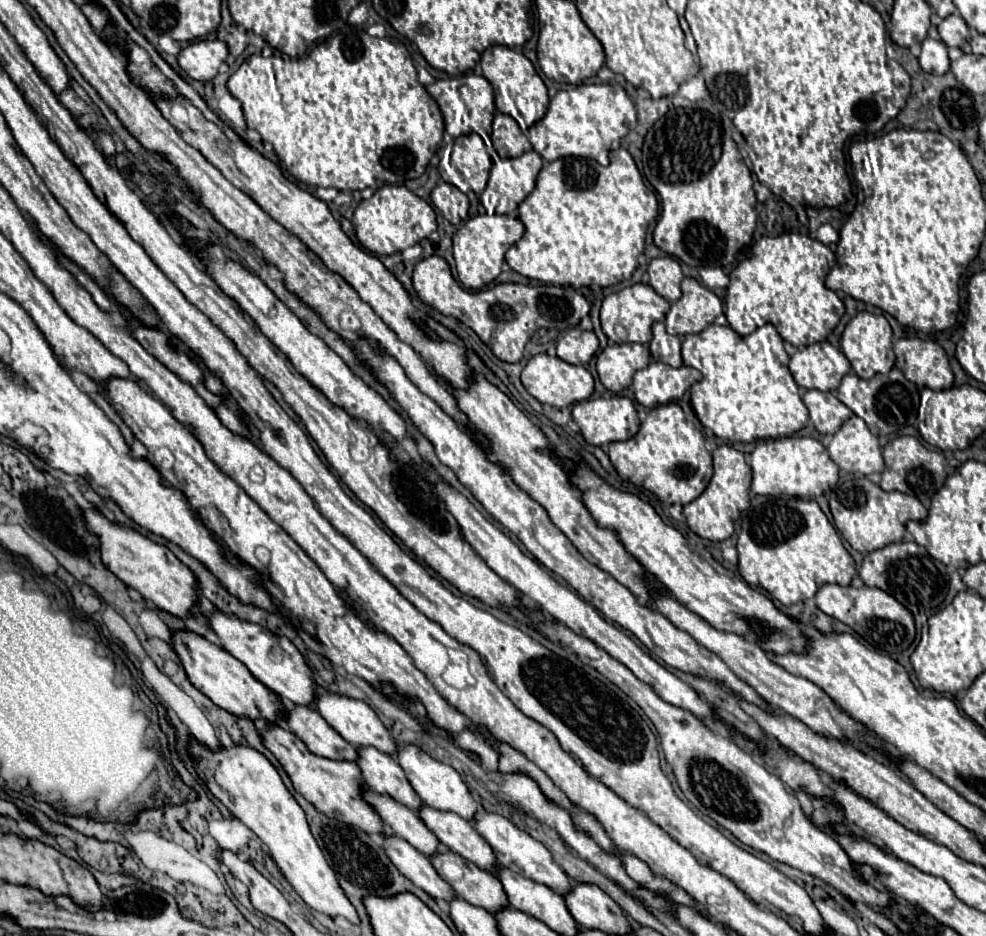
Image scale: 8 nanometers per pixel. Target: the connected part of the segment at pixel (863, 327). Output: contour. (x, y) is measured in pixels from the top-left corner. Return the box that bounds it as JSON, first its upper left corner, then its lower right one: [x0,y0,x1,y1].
[840,312,894,378]

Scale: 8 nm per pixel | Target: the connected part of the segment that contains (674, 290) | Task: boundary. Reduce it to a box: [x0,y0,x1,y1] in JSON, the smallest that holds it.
[648,256,684,302]

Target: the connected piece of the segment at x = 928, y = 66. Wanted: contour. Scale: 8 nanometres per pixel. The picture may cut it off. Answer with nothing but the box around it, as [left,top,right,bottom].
[920,38,950,74]

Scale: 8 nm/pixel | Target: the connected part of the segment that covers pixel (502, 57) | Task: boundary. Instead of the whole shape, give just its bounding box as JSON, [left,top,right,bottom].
[480,46,548,132]

